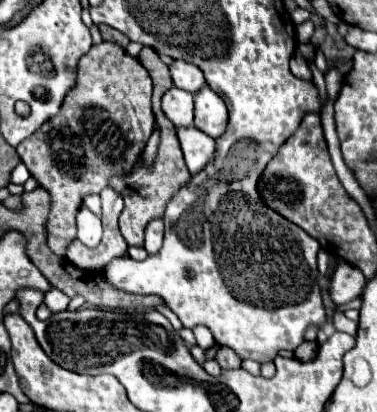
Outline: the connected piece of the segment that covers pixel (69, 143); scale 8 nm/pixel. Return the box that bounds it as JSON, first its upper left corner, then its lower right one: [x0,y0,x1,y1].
[16,42,154,258]

